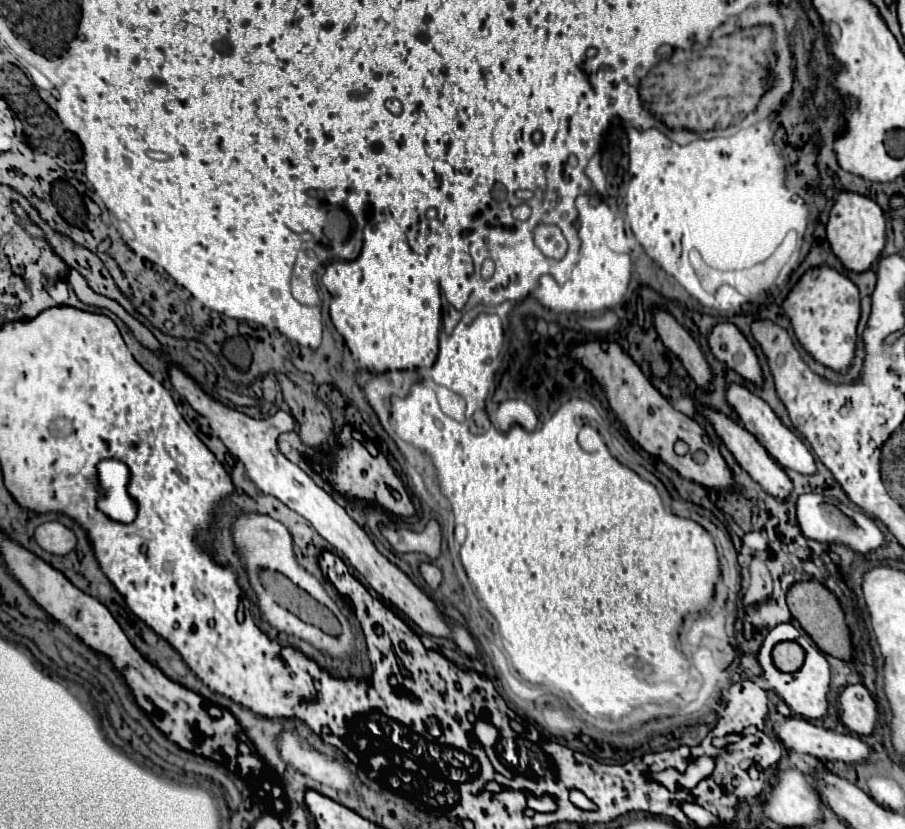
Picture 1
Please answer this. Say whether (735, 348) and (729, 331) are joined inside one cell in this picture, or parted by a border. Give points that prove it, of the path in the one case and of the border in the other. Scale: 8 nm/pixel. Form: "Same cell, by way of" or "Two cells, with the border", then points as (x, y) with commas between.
Same cell, by way of (732, 340)

